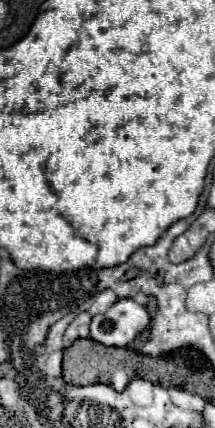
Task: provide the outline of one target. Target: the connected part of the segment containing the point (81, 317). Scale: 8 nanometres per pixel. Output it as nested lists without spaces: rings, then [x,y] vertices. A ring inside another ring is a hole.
[[[80,312],[74,322],[66,328],[66,336],[70,340],[78,340],[78,338],[88,338],[90,336],[90,320],[92,314],[90,312]]]

